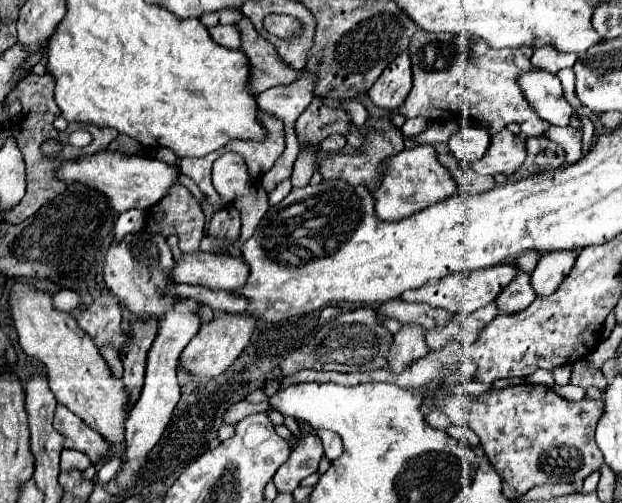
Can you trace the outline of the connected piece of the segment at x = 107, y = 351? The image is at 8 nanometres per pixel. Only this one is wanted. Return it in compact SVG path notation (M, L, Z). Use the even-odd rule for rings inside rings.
M103 346L99 351L109 365L114 377L118 379L122 378L124 369L119 354L115 348L112 346Z

